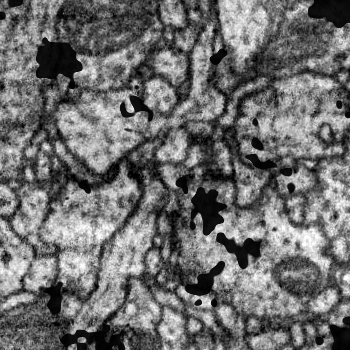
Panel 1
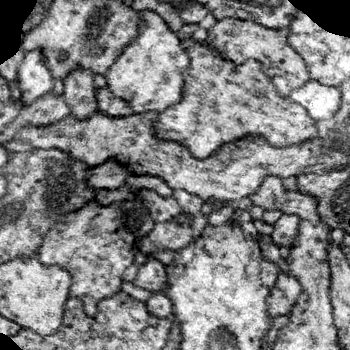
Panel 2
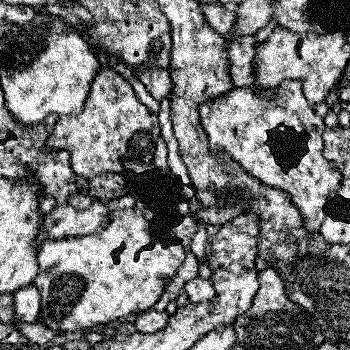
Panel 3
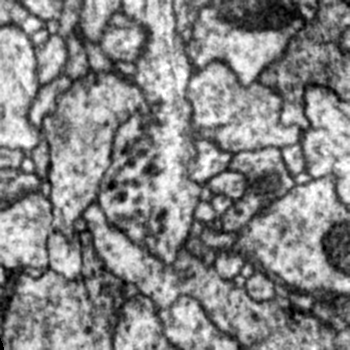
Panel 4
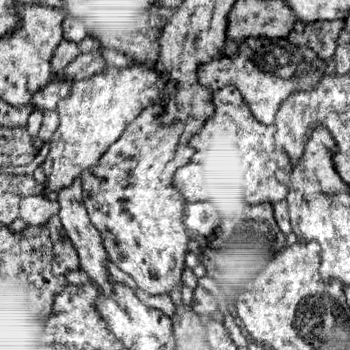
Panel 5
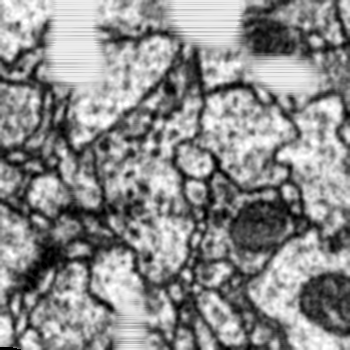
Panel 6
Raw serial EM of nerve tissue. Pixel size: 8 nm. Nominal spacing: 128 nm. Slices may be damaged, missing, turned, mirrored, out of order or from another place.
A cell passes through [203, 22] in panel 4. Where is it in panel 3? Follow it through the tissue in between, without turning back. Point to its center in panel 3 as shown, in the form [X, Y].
[51, 64]

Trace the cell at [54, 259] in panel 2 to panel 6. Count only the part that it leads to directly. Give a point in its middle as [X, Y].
[241, 135]

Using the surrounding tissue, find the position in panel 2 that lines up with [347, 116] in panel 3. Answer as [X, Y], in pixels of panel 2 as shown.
[206, 21]

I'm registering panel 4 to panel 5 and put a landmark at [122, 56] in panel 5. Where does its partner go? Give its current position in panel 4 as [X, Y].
[91, 58]

